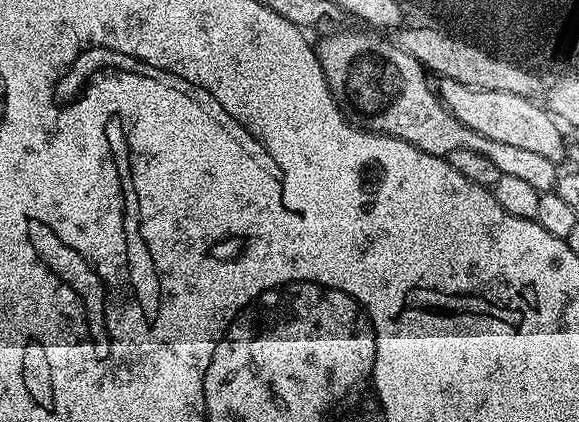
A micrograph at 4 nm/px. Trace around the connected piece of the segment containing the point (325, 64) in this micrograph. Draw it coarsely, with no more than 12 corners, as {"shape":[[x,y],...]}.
{"shape":[[366,27],[323,36],[332,95],[361,128],[446,158],[480,151],[538,193],[555,162],[464,127],[428,70]]}

